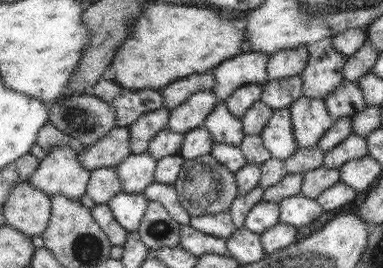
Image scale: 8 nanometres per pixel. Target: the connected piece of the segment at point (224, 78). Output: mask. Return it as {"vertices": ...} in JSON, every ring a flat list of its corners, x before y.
{"vertices":[[248,50,218,65,213,70,217,81,213,91,219,101,226,103,235,91,244,85,266,84,269,60,270,54]]}

